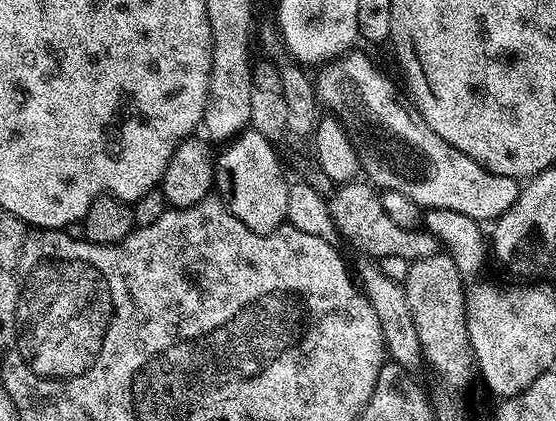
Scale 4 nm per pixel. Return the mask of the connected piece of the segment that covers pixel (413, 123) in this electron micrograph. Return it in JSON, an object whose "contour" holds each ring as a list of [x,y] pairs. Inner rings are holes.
{"contour":[[[349,50],[343,56],[337,56],[335,60],[329,60],[327,64],[319,65],[318,71],[315,73],[314,83],[316,86],[317,101],[333,117],[339,120],[341,127],[348,134],[350,142],[353,144],[354,150],[357,152],[357,162],[359,171],[367,177],[369,181],[377,189],[385,192],[397,192],[398,194],[406,194],[406,198],[410,198],[421,209],[441,208],[442,210],[458,210],[458,214],[466,214],[466,218],[474,218],[477,222],[495,222],[502,214],[506,214],[506,210],[510,210],[510,206],[514,206],[514,202],[518,198],[521,185],[514,178],[506,178],[502,174],[494,174],[490,170],[486,170],[482,166],[478,166],[478,162],[474,162],[474,158],[466,158],[466,154],[462,154],[462,150],[454,150],[454,146],[450,146],[450,142],[442,142],[442,138],[438,138],[438,134],[434,134],[434,130],[430,130],[430,126],[426,126],[426,122],[422,118],[422,114],[418,114],[418,110],[413,106],[411,99],[407,95],[402,94],[396,89],[396,84],[383,72],[382,69],[376,68],[376,64],[364,52],[356,52],[357,50]]]}

